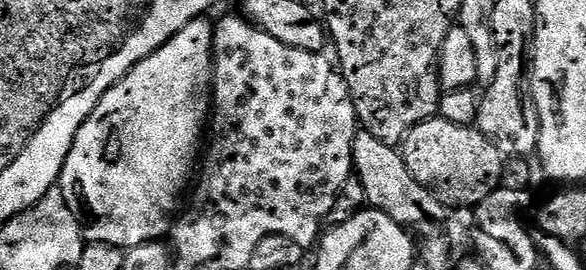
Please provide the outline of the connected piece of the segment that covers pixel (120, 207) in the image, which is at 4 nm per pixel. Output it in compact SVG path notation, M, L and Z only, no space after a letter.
M200 17L189 21L185 29L169 37L165 45L142 59L125 78L104 93L93 113L89 113L81 129L77 129L63 171L59 174L57 187L63 192L72 212L79 213L83 203L87 206L91 220L87 227L85 223L81 231L82 238L87 243L108 243L110 247L130 249L142 243L162 240L170 232L173 220L180 210L179 198L182 197L183 190L184 195L188 190L187 178L190 177L191 170L193 175L201 155L205 124L212 105L211 50L214 28L212 20L209 20L210 18Z

